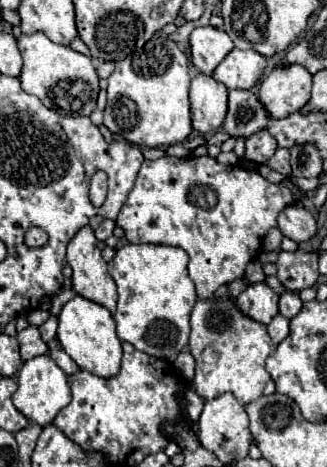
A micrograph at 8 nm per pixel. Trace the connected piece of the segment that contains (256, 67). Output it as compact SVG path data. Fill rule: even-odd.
M233 49L211 73L213 79L223 83L227 89L251 89L263 75L267 59L253 49Z

